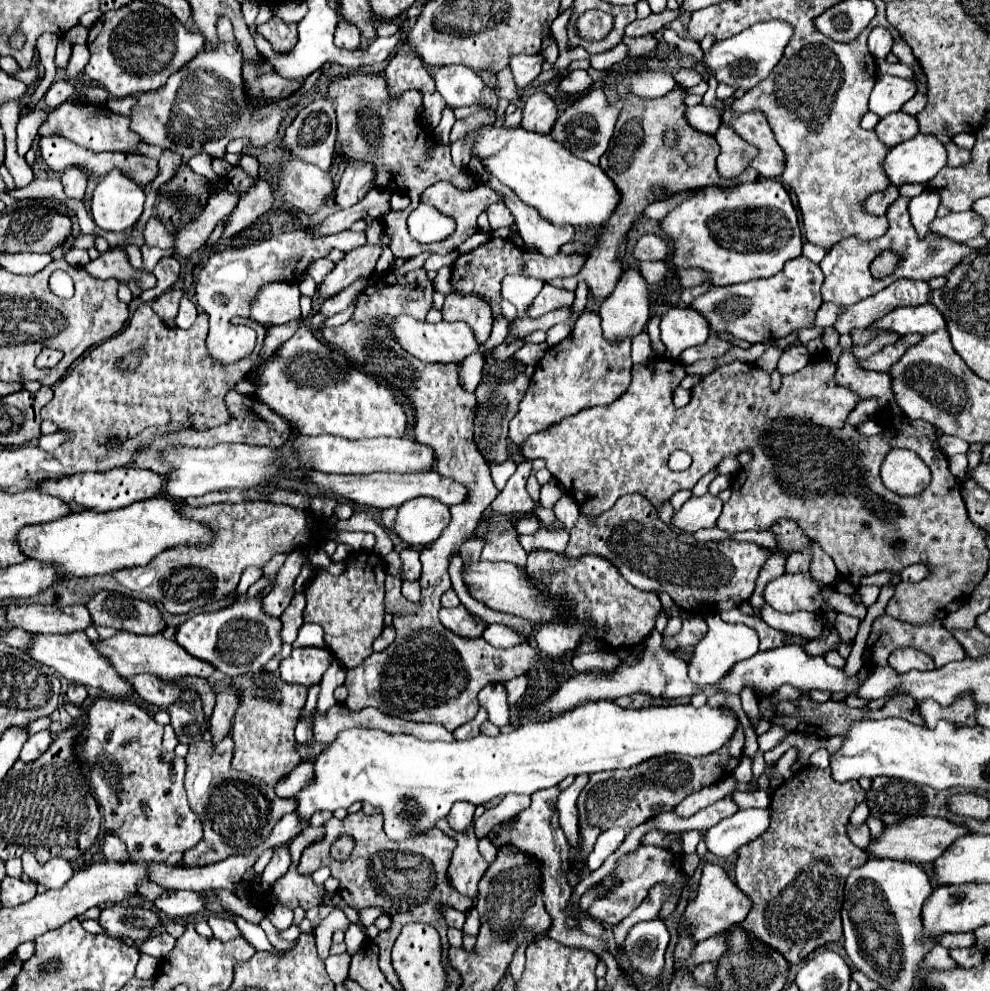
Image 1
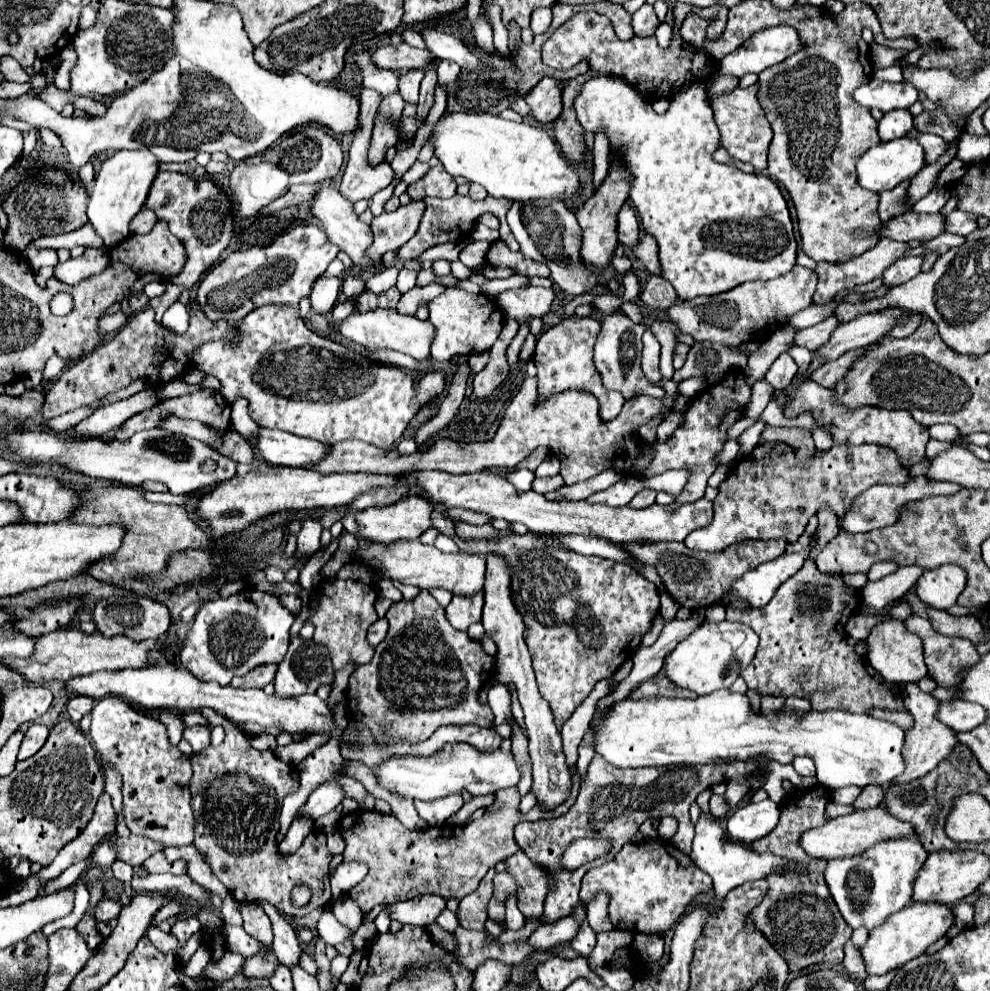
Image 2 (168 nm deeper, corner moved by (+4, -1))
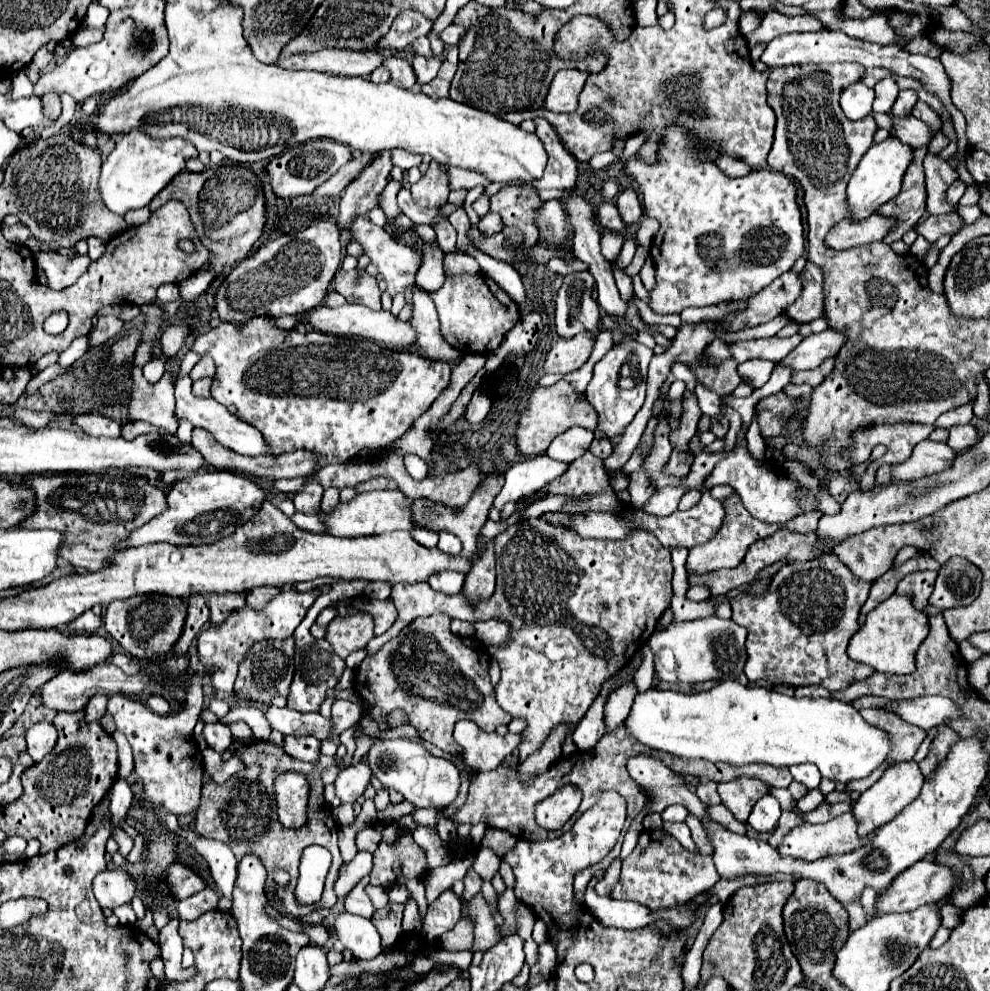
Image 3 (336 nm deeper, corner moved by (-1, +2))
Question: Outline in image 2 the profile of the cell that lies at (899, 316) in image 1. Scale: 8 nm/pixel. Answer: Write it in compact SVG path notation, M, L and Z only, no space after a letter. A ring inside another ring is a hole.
M894 307L888 311L858 315L848 323L840 323L832 331L832 337L822 345L822 349L816 349L814 353L820 355L824 361L834 361L846 351L866 347L872 341L876 343L882 335L886 335L894 325L902 321L904 313L906 313L904 309Z

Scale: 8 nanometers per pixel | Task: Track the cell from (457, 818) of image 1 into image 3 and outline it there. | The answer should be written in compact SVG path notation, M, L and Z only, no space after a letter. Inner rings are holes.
M383 738L371 746L367 752L371 768L375 776L383 782L385 788L395 788L417 808L435 808L441 812L449 804L455 802L459 794L459 770L457 766L447 758L431 756L427 750L423 750L419 744L409 742L407 738L389 740Z

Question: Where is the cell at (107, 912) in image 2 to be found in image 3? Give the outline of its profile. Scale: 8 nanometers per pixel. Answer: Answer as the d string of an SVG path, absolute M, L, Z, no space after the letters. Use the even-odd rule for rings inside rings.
M107 868L93 880L93 894L101 908L113 910L129 904L135 896L135 882L123 868Z

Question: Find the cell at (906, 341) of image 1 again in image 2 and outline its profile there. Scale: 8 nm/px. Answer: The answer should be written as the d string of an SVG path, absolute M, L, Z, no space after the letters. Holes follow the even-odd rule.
M856 349L856 351L852 351L852 353L844 353L844 355L840 355L836 361L828 361L828 363L824 363L824 365L820 365L816 371L812 371L810 373L810 381L816 381L818 385L822 385L822 387L834 387L844 375L846 375L846 371L848 371L848 367L856 361L856 357L860 357L860 353L862 353L864 349Z

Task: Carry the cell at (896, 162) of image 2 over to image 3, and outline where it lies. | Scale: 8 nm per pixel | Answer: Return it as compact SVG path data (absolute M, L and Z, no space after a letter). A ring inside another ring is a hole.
M889 136L887 140L873 144L867 150L867 154L861 158L859 166L855 168L847 184L847 200L849 200L851 218L867 218L873 212L877 212L881 204L895 198L901 190L901 178L911 162L913 162L913 148L909 144L903 144L899 138Z

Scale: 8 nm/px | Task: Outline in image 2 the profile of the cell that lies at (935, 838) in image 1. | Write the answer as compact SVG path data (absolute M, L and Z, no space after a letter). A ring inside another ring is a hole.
M874 807L874 809L866 809L866 811L854 811L850 815L844 817L836 817L826 821L824 825L816 827L816 829L808 829L804 835L800 835L798 845L804 849L804 853L808 853L808 857L812 859L832 859L832 857L854 857L858 853L864 853L868 847L892 839L892 837L910 837L914 833L912 823L904 823L898 821L896 817L892 817L884 807Z

